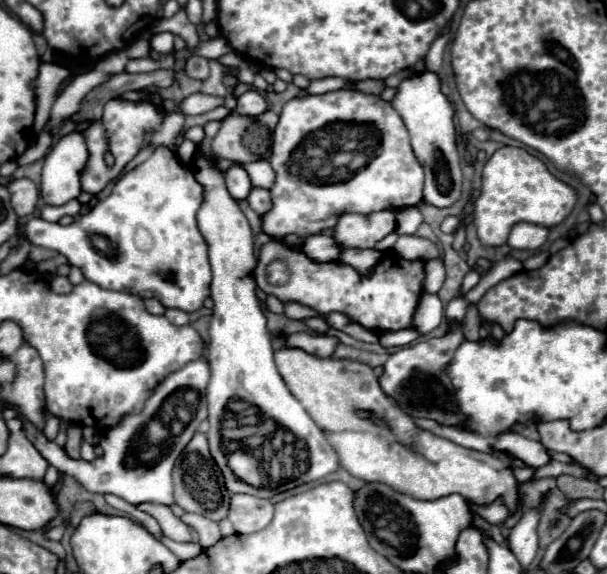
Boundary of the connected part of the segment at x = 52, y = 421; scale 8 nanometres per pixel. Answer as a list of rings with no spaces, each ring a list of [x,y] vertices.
[[[48,415],[48,423],[46,423],[46,429],[44,429],[44,435],[48,439],[54,439],[56,433],[60,431],[60,425],[62,425],[62,419],[56,417],[56,415]]]

